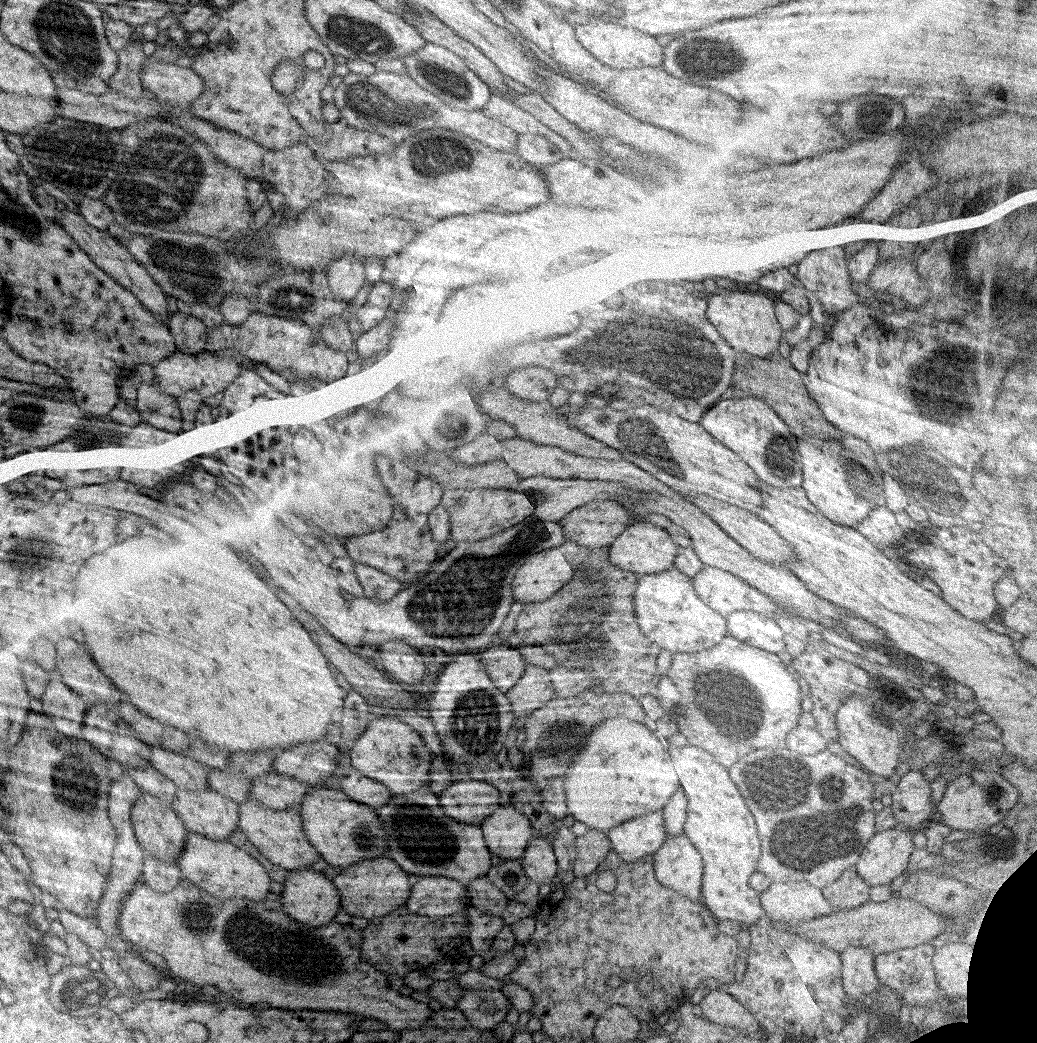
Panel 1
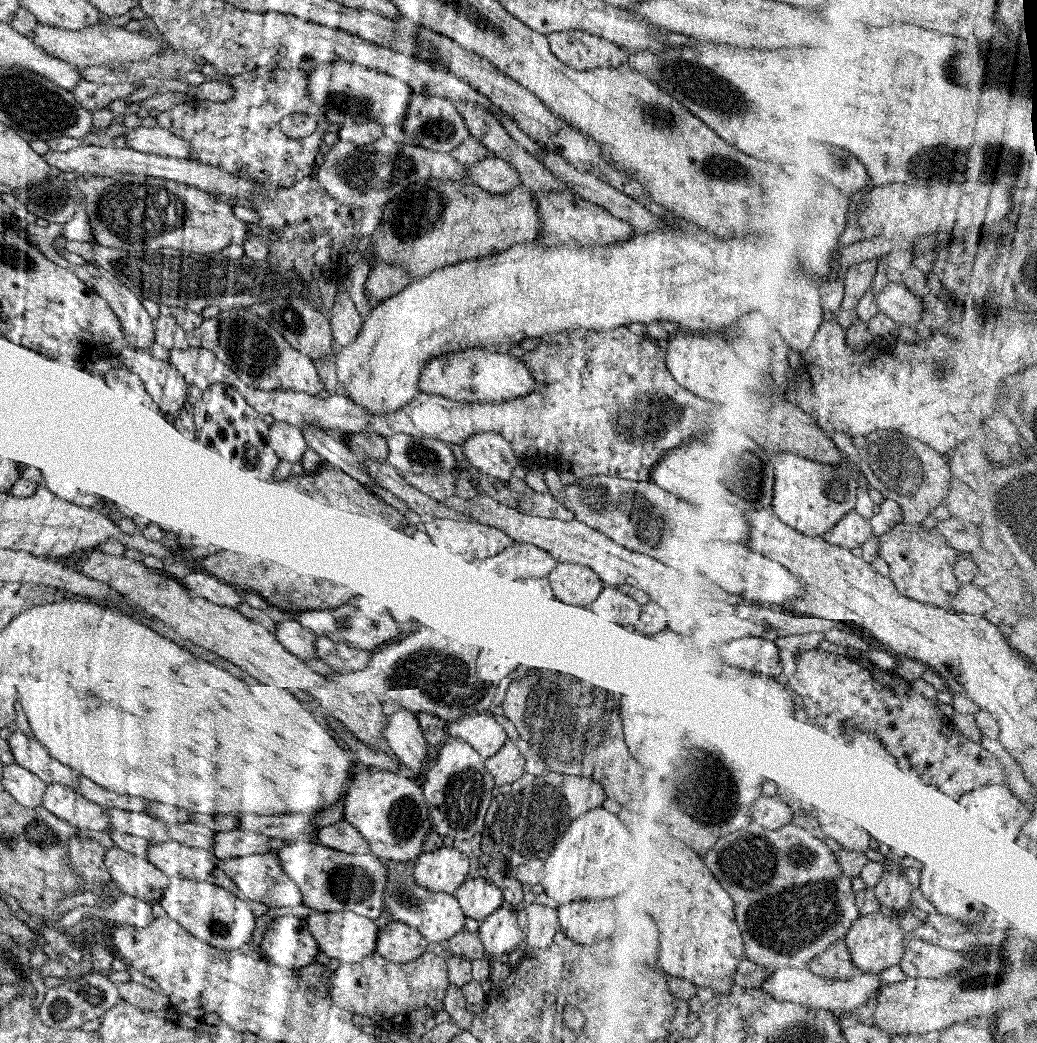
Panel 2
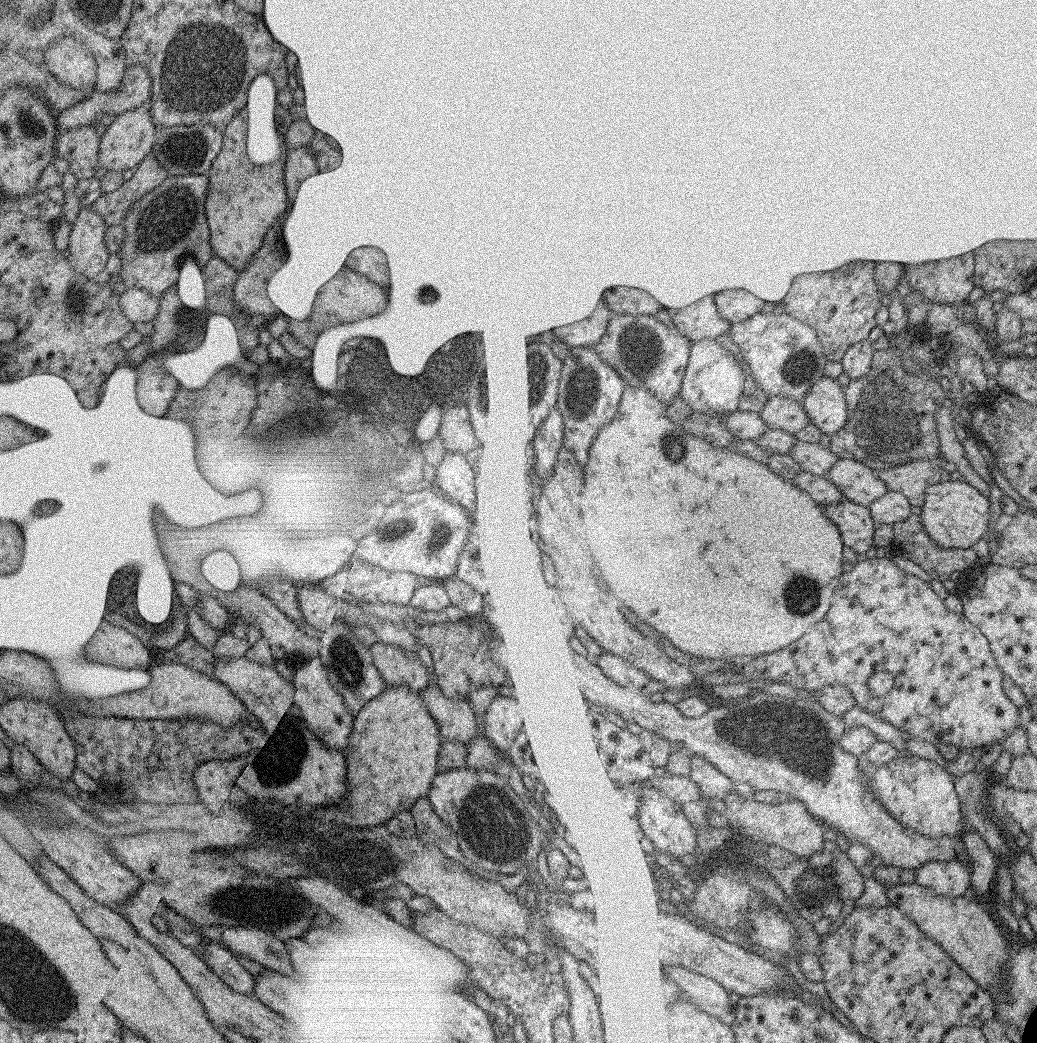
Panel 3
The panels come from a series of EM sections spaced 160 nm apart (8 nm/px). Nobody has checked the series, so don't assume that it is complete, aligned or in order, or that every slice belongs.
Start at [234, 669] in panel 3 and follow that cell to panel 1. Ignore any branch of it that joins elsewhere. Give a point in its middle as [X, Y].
[532, 382]

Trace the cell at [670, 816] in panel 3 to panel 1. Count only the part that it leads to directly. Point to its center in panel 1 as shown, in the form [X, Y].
[114, 258]

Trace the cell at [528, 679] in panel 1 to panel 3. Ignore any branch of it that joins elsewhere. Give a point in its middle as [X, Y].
[453, 424]

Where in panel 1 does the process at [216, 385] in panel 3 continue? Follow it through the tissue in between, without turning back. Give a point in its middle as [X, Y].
[676, 618]

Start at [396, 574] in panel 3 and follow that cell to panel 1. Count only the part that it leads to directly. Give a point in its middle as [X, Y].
[479, 515]

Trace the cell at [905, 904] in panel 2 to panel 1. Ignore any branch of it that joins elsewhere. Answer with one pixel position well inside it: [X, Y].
[911, 801]

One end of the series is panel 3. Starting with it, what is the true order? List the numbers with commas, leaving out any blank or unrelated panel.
3, 2, 1

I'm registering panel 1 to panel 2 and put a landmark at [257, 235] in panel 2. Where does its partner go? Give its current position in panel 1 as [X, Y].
[287, 205]

